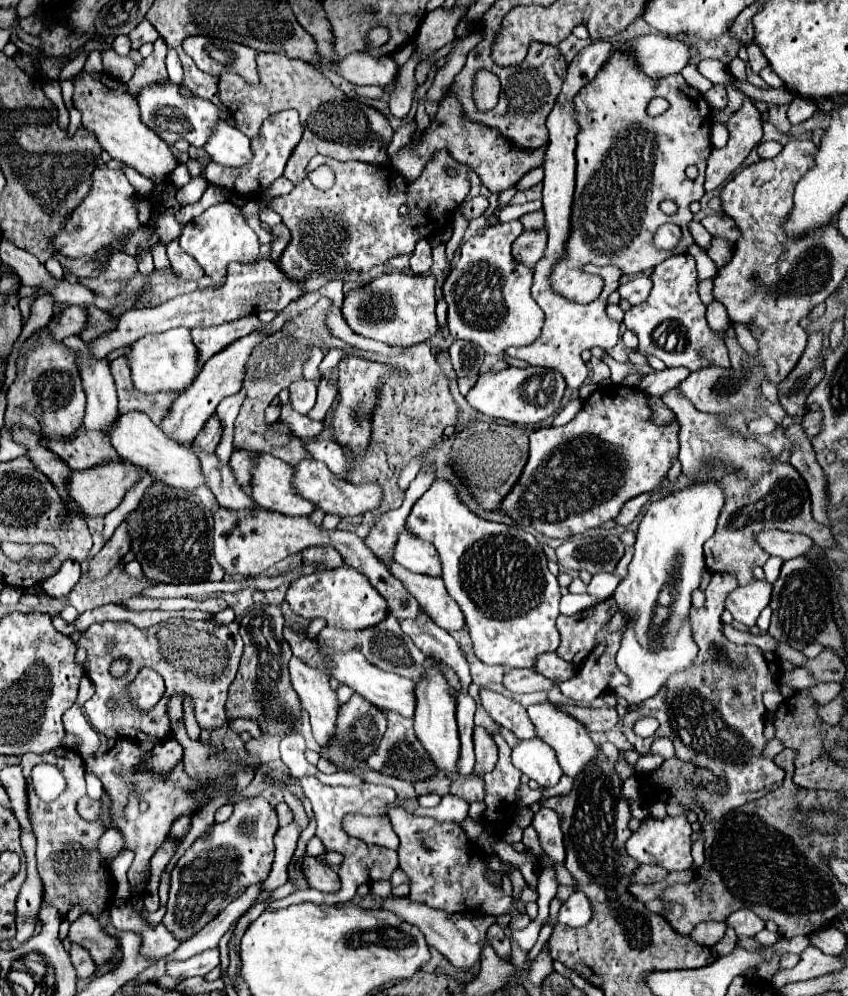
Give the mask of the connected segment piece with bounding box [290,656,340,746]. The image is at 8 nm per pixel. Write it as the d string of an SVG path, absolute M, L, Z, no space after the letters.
M292 656L290 676L302 706L310 714L314 740L320 746L328 746L336 734L336 720L340 712L340 702L328 684L328 674Z

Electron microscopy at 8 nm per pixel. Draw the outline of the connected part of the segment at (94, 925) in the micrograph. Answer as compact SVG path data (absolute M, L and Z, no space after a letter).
M82 914L80 920L76 920L76 922L70 926L68 938L70 938L70 942L80 942L80 944L84 944L84 948L90 950L90 954L92 954L92 958L94 958L94 962L96 962L98 966L108 964L112 958L118 956L118 948L120 948L118 940L112 938L112 936L108 936L108 934L100 928L98 920L96 920L92 914L90 914L90 916L86 914L86 918L84 918L84 914Z

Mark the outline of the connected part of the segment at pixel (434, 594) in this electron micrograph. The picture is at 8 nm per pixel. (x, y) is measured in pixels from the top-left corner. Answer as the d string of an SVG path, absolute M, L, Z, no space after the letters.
M392 562L388 564L388 570L408 586L408 590L414 594L414 598L420 602L424 612L444 630L454 632L466 628L464 614L460 606L450 598L450 594L444 590L442 578L432 578L424 574L412 574L410 570L404 570L400 564Z

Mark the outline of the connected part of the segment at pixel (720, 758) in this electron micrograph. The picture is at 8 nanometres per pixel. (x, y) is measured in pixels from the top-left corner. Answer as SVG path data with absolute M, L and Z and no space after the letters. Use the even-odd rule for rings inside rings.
M730 572L712 576L706 588L706 606L698 610L694 606L690 608L692 638L700 648L696 660L690 664L690 668L672 674L654 698L638 706L628 706L622 718L622 732L632 742L636 752L646 754L652 740L658 736L680 740L682 744L674 744L680 760L708 768L720 780L728 782L728 794L724 796L708 794L706 790L698 792L698 800L704 804L708 818L712 820L718 820L732 808L762 798L764 794L776 790L784 780L784 770L762 756L762 748L766 746L762 734L762 720L766 712L762 694L766 690L778 690L778 656L770 652L768 658L768 654L758 646L732 644L722 634L720 614L724 610L724 600L726 594L736 586L738 580ZM645 716L654 716L660 722L660 728L654 732L654 736L640 738L634 734L633 725L639 717Z

